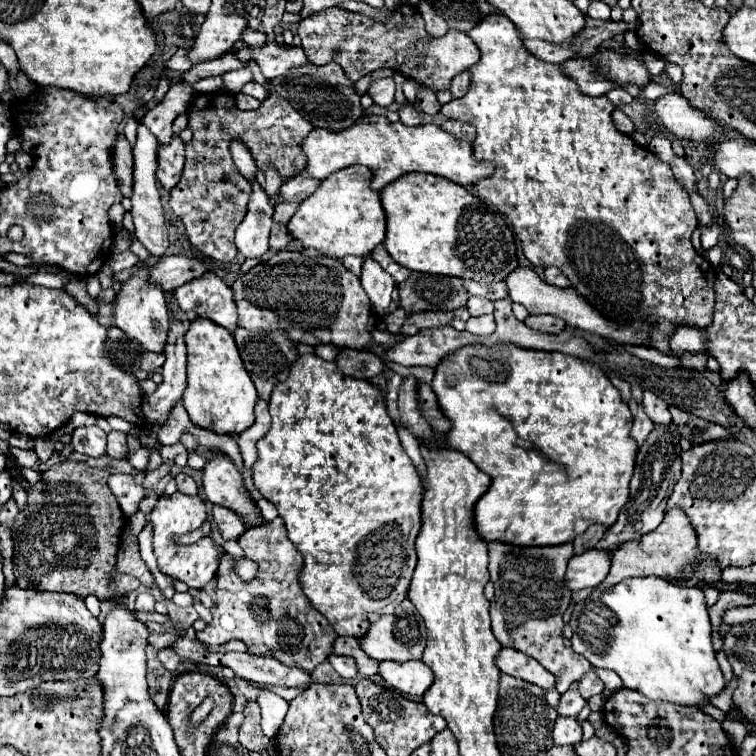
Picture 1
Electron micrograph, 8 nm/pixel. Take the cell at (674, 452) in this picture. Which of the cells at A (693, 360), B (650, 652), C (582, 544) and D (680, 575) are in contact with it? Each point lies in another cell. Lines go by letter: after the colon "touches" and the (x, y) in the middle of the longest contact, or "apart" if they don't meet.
A: apart
B: apart
C: touches (601, 537)
D: touches (643, 535)

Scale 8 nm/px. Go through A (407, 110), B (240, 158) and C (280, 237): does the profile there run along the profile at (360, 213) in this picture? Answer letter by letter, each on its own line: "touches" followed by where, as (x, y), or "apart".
A: apart
B: apart
C: touches (289, 231)

